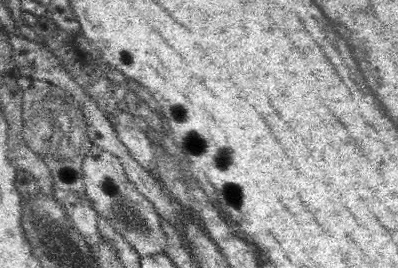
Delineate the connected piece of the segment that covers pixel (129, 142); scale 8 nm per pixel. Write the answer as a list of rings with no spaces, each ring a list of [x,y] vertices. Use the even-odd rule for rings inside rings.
[[[117,109],[116,112],[115,122],[112,119],[110,122],[118,139],[145,170],[153,170],[155,153],[150,137],[135,123],[129,111]]]

